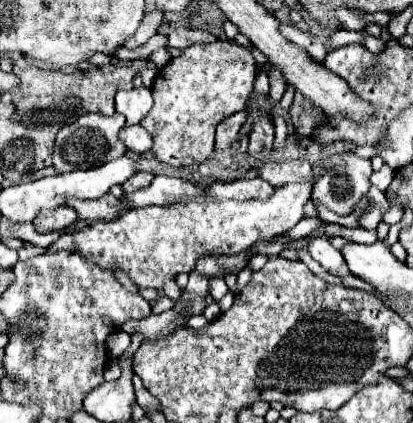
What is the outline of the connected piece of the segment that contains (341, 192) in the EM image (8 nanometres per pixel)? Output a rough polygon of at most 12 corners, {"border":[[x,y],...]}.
{"border":[[351,152],[311,194],[315,206],[347,216],[367,194],[371,160]]}

